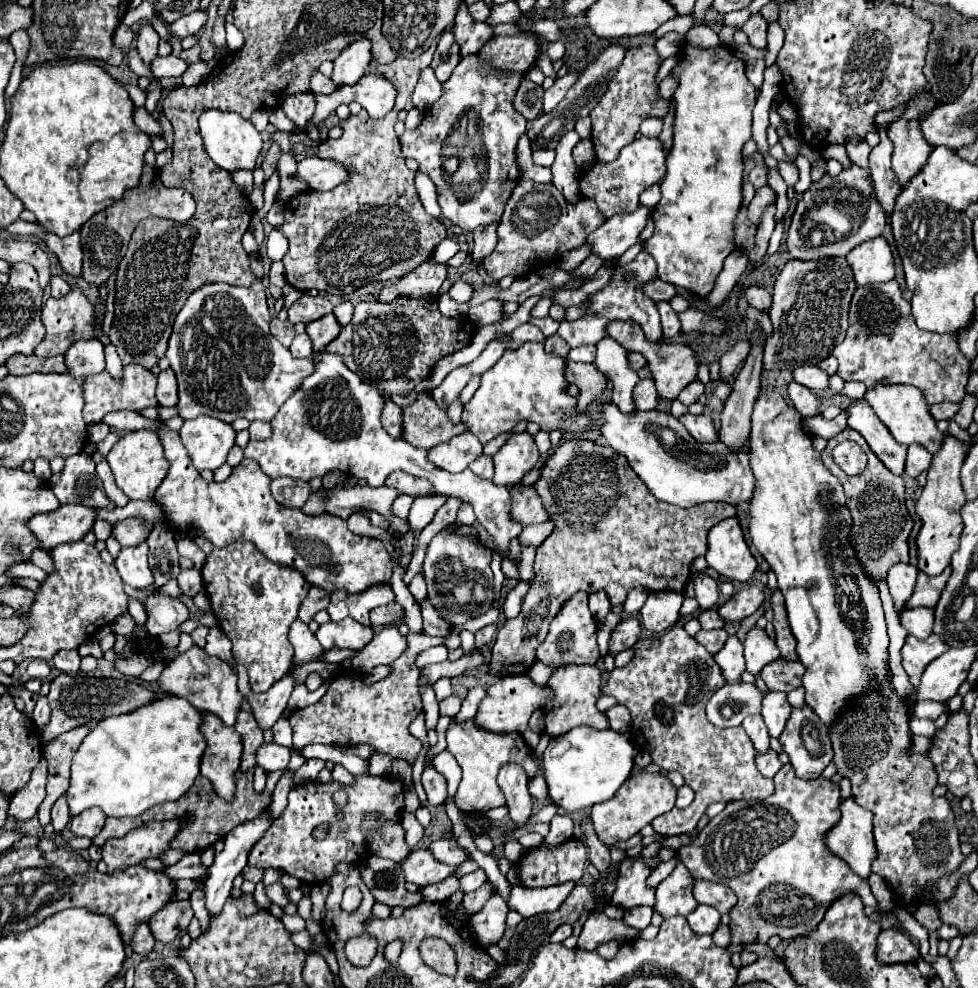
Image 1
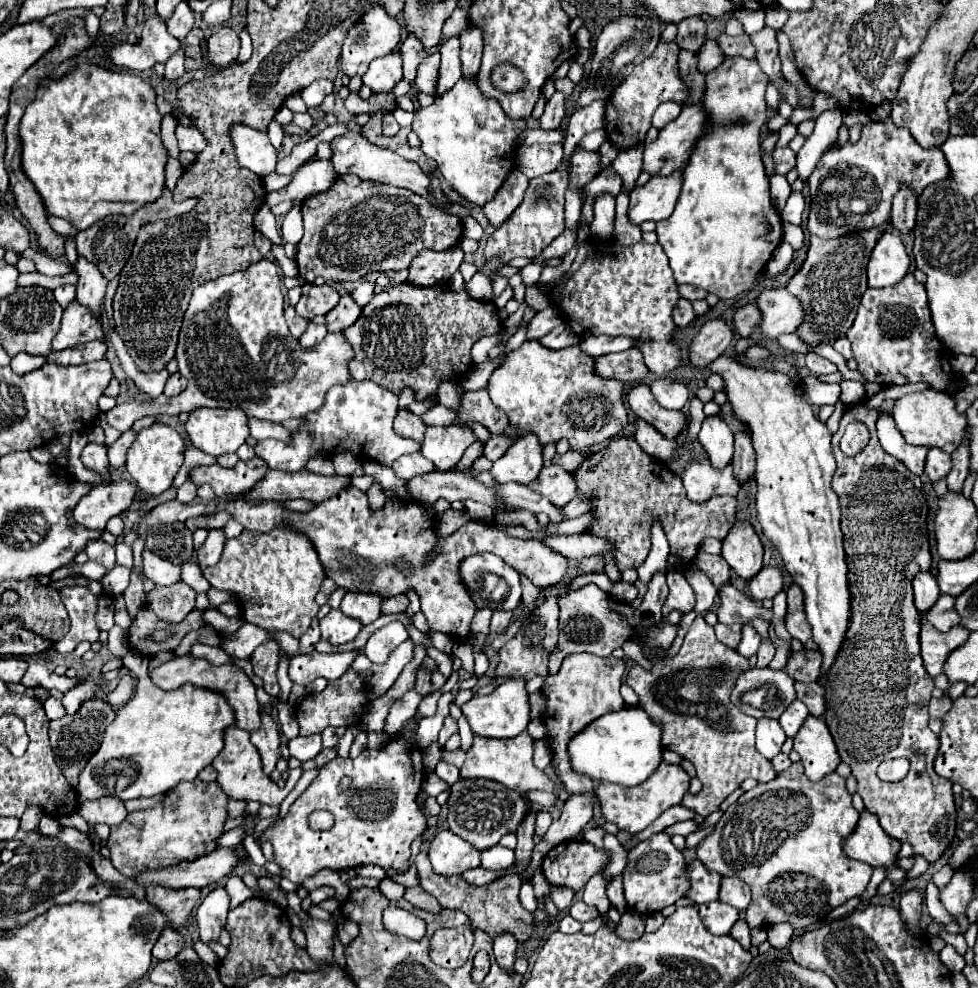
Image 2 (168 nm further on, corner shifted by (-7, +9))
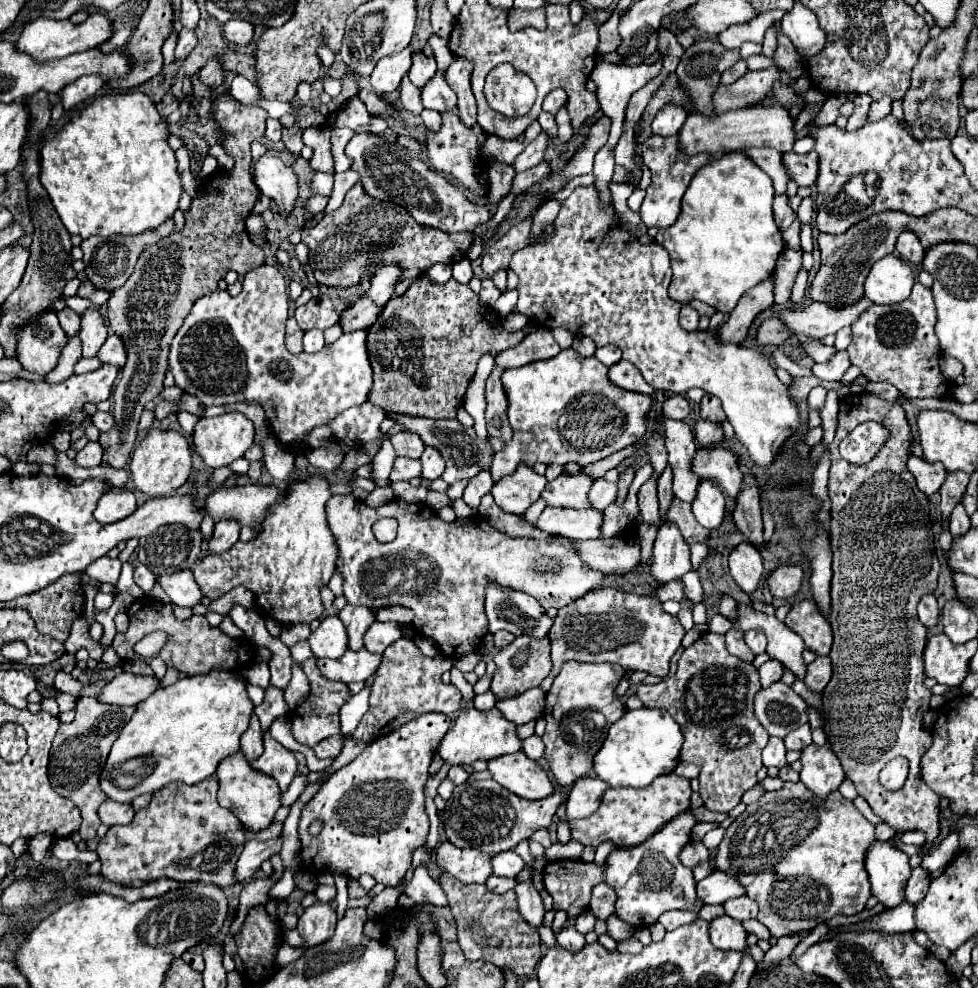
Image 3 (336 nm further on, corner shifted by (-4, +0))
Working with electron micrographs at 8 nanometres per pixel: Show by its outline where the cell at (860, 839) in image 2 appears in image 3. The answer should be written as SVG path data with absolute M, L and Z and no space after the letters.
M874 840L866 852L866 872L870 876L872 894L886 906L894 908L904 902L906 880L910 878L908 856L894 846L892 840Z

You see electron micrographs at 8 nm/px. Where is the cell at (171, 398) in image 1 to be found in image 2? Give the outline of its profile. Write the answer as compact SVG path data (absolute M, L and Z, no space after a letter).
M173 373L165 385L165 395L167 397L175 397L181 391L185 391L185 377L181 373Z

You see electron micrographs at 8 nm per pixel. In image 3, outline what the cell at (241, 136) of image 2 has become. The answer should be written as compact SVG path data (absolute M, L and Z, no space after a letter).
M260 156L254 162L254 178L262 194L272 198L282 216L286 216L296 202L298 196L298 186L296 186L296 176L292 168L286 168L286 164L276 158L276 156Z

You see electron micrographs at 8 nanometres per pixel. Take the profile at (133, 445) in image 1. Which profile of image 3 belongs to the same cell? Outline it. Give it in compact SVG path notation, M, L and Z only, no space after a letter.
M152 428L144 436L144 440L134 448L130 458L130 476L132 476L134 488L146 494L148 498L174 494L176 488L180 488L186 482L190 470L192 470L192 458L190 458L188 442L180 432L174 432L174 430Z

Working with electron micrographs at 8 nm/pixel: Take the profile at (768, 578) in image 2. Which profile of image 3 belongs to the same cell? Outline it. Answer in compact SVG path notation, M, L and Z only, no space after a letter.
M778 566L768 576L766 582L768 582L768 588L770 588L770 592L772 592L774 598L778 598L778 600L790 598L800 588L802 568L798 568L798 566Z

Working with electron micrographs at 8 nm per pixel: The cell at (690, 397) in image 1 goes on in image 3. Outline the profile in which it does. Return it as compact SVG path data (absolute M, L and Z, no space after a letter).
M706 394L700 402L700 416L706 418L706 420L714 420L714 422L722 422L726 420L724 412L722 412L722 406L720 406L720 400L712 394Z

